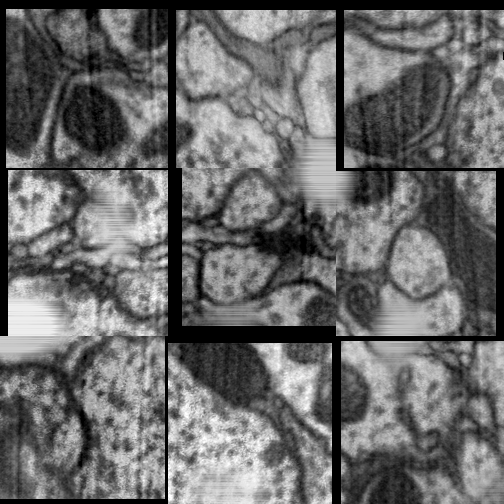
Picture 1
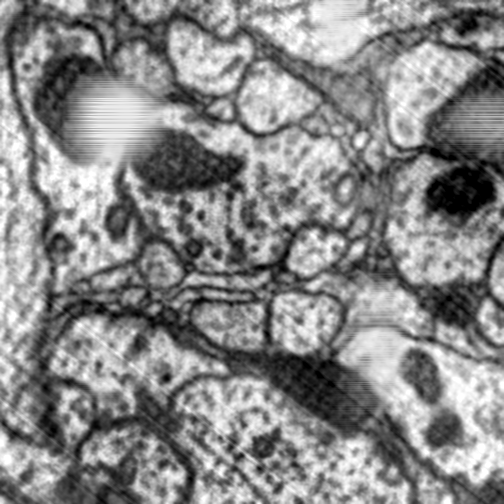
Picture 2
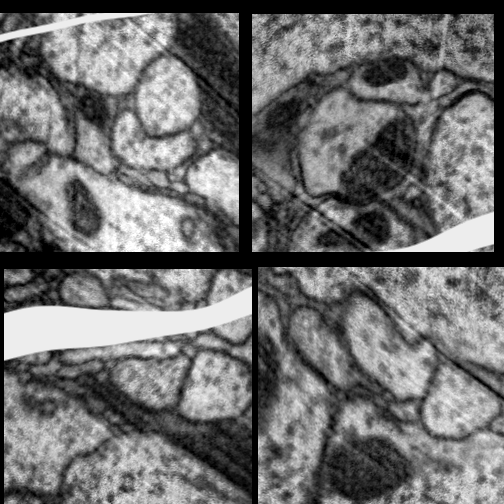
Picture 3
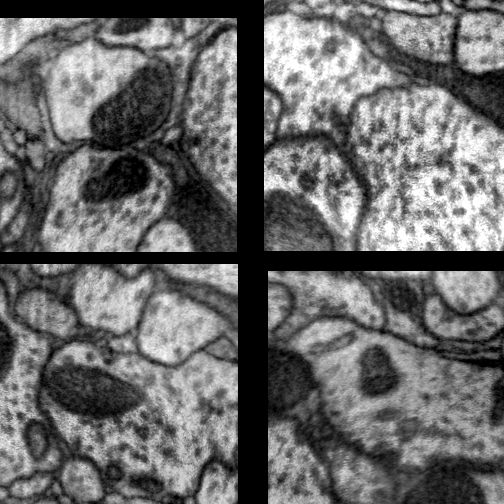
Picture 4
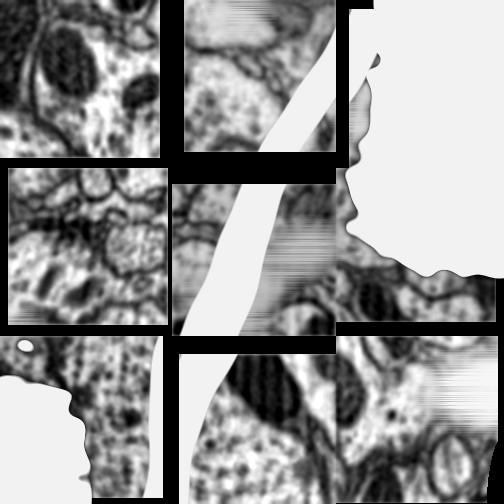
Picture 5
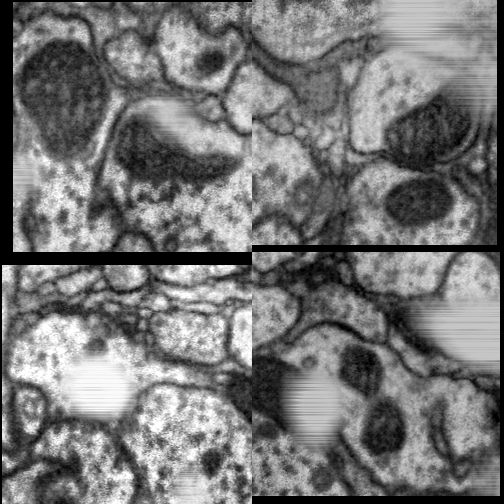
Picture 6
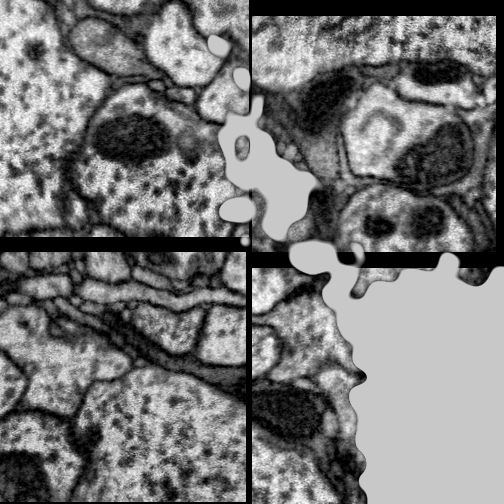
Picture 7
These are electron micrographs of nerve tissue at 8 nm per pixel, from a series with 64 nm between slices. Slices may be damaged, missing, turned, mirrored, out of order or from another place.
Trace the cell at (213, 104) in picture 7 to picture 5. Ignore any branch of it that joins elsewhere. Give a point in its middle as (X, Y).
(209, 22)

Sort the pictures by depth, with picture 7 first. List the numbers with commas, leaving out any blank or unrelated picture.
7, 3, 4, 2, 6, 1, 5

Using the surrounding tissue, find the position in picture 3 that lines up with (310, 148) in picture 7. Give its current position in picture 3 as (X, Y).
(269, 174)

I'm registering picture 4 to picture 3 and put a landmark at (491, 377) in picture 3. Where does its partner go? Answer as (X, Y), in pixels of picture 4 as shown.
(213, 300)

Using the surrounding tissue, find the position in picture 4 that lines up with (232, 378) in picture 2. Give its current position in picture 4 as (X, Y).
(418, 91)

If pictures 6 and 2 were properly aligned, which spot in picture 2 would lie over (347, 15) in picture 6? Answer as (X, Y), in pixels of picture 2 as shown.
(374, 12)

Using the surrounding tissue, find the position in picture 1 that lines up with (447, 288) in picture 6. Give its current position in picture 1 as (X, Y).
(393, 263)

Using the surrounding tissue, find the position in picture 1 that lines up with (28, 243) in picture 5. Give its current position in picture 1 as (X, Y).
(22, 290)

